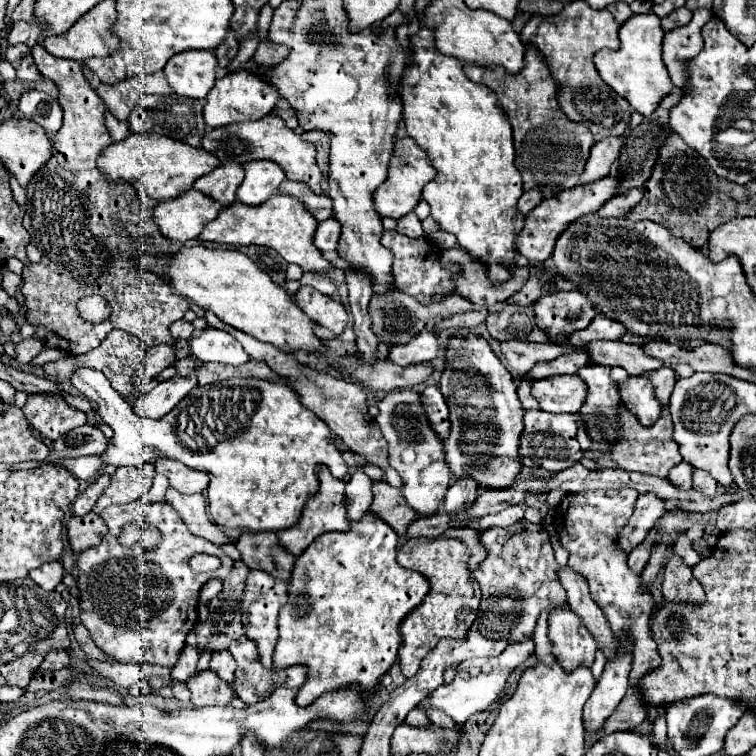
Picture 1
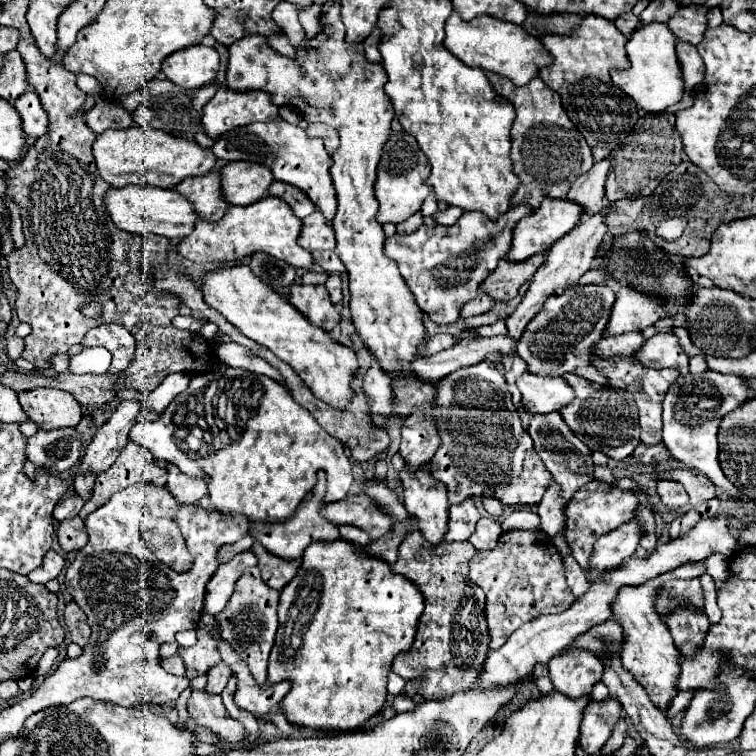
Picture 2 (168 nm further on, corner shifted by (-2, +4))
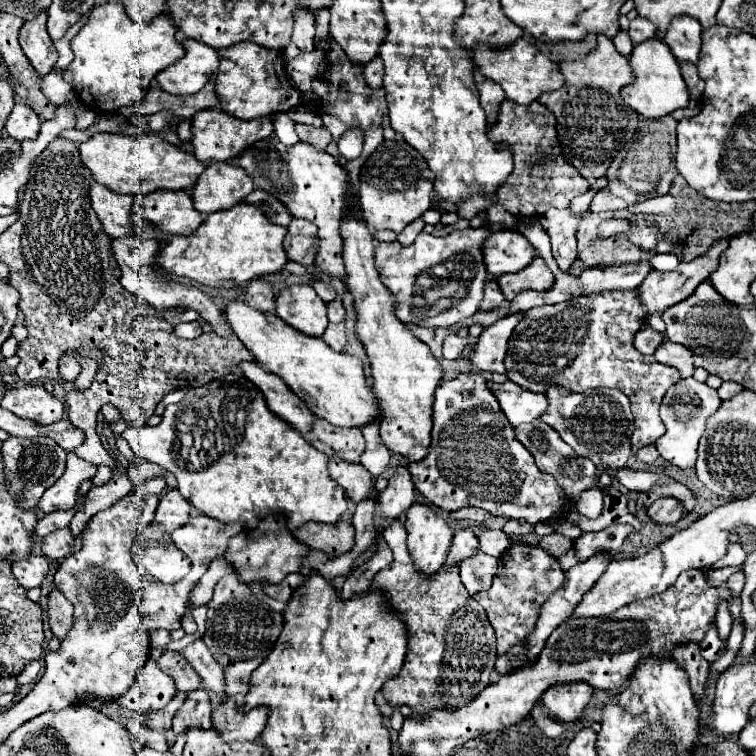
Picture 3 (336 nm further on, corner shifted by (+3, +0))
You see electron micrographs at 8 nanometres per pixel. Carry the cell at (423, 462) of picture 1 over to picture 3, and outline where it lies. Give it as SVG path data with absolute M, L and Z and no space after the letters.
M414 503L406 511L406 531L408 551L416 571L432 577L446 563L454 537L450 525L430 507Z

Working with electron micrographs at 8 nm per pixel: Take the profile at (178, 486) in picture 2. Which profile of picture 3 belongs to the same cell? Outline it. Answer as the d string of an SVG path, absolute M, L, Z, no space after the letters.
M170 489L168 495L164 495L158 503L156 523L176 529L176 527L184 527L188 519L190 519L190 503L176 489Z

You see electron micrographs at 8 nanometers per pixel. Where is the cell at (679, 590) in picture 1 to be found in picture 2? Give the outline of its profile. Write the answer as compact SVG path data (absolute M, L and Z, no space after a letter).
M673 607L673 611L665 615L665 623L673 635L677 649L687 657L691 657L703 643L705 631L711 625L705 611L693 611L691 607Z

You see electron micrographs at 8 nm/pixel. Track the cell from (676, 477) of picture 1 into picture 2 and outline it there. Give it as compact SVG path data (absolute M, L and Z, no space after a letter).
M671 479L659 481L657 483L657 493L661 495L663 505L667 505L671 509L679 509L679 507L689 503L689 497L687 497L685 489L681 487L681 483L673 483Z

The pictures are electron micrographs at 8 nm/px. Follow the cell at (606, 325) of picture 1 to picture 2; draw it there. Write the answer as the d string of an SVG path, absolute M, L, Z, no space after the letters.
M621 287L617 291L617 299L613 303L611 317L603 335L607 337L629 331L643 331L651 327L659 317L665 317L667 313L669 311L665 311L659 299L651 299L637 291L631 291L629 287Z

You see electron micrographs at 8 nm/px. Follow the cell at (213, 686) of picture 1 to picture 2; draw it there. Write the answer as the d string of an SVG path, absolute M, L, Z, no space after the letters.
M205 689L193 691L189 699L189 715L197 725L211 729L225 743L241 743L245 737L245 729L239 721L229 717L221 695L213 695Z

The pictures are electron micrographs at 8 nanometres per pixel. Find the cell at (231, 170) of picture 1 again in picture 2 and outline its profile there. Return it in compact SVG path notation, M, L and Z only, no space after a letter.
M213 169L209 175L189 177L183 183L175 187L177 193L185 195L205 221L217 221L225 215L225 211L231 207L221 199L221 173L219 169Z

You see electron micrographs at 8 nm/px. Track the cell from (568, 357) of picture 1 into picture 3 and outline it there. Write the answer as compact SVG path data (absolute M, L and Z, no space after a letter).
M644 327L644 331L638 331L634 337L634 347L642 353L642 355L652 355L656 351L656 347L660 347L660 343L666 339L664 333L654 331L652 327Z

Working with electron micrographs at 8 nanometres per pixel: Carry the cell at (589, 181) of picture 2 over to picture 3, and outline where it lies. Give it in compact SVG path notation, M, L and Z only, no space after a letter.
M550 209L540 219L542 229L548 233L552 243L552 257L560 271L568 271L576 261L576 225L580 215L570 215L568 209Z

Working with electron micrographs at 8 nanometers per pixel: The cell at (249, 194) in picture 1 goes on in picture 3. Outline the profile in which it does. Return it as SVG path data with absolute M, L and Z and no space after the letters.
M210 163L196 181L190 197L198 213L210 215L238 205L252 191L254 183L246 171L230 163Z

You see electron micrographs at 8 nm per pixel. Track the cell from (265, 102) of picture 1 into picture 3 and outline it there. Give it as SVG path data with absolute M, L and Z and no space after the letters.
M204 109L204 111L198 111L192 119L192 145L194 145L194 155L200 163L210 163L210 161L228 163L236 159L238 151L244 151L244 147L250 147L252 143L270 137L272 133L274 133L274 127L268 117L242 121L218 109Z

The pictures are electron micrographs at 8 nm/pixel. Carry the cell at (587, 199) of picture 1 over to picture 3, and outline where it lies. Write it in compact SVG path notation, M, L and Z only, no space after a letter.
M496 231L484 243L484 265L494 277L516 273L532 261L534 247L518 231Z

